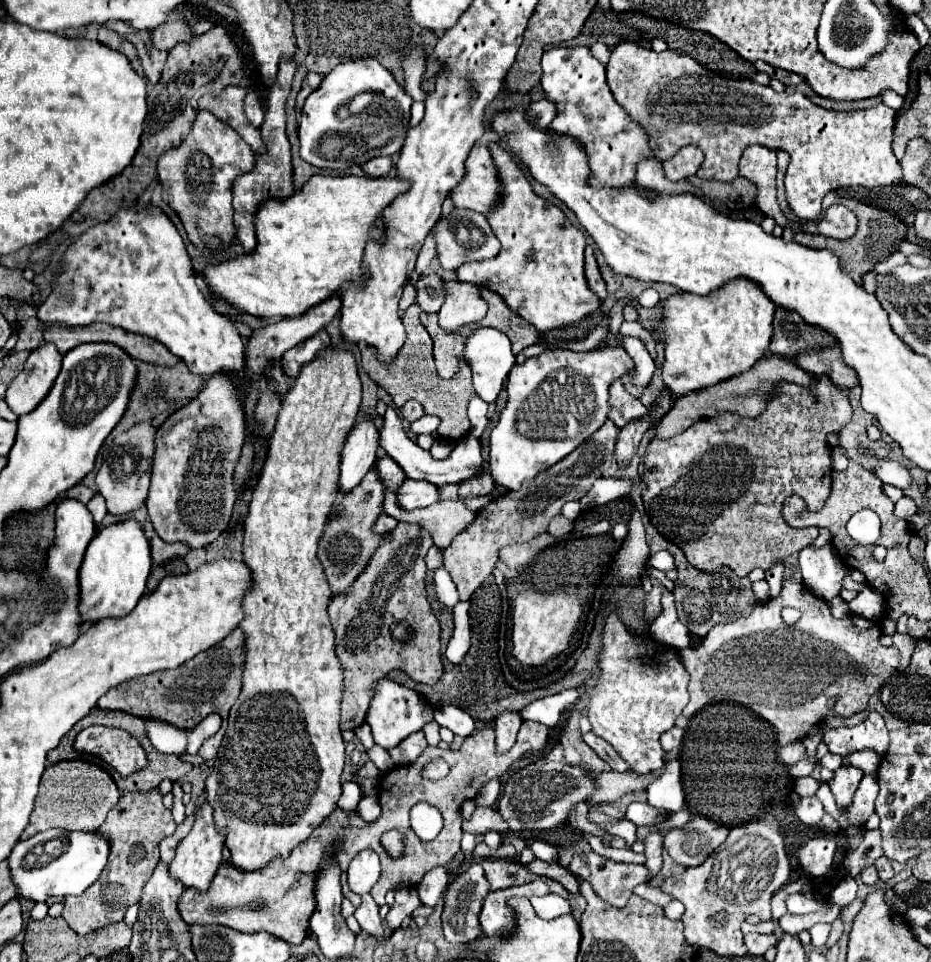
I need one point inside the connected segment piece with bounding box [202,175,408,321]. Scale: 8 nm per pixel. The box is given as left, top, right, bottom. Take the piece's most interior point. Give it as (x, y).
(309, 244)

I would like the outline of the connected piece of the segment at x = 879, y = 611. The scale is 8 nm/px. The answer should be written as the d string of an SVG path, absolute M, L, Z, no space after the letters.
M866 587L864 591L858 593L854 601L850 601L850 611L864 619L878 621L886 613L886 599L878 591Z

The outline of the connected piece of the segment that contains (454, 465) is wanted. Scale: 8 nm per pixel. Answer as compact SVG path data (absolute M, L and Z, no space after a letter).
M384 421L384 427L380 429L380 447L404 469L404 473L410 479L426 479L434 485L446 485L446 483L456 483L456 481L464 481L466 477L470 477L470 473L478 473L478 465L482 465L482 453L480 453L480 441L470 435L468 439L462 439L456 443L456 447L452 449L450 457L446 457L444 461L436 461L428 451L420 449L414 441L410 441L406 437L406 433L402 431L400 421Z

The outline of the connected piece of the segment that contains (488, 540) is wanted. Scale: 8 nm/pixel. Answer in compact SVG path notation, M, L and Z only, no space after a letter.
M608 419L592 437L574 449L574 453L558 461L558 465L550 467L546 473L540 473L536 479L526 481L518 491L508 491L506 495L492 499L482 511L476 513L474 523L458 533L450 547L444 549L444 567L450 571L452 581L456 583L460 601L468 601L486 579L486 575L492 573L498 561L498 551L502 547L522 543L544 533L550 519L560 515L560 509L566 501L582 499L590 491L592 483L612 465L616 435L618 427Z

